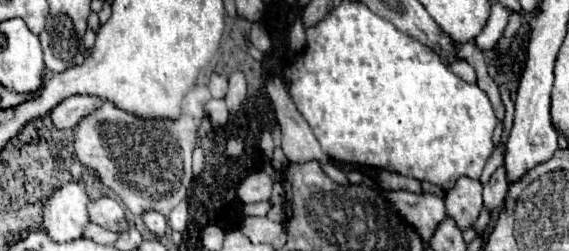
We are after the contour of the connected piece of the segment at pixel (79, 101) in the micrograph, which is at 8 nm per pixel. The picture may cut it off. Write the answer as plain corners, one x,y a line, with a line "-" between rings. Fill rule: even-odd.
76,94
60,102
52,112
52,124
56,128
76,128
82,118
86,118
90,112
96,112
104,104
102,98
98,96
86,96
86,94

